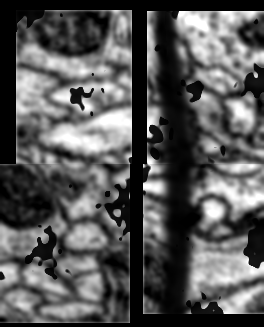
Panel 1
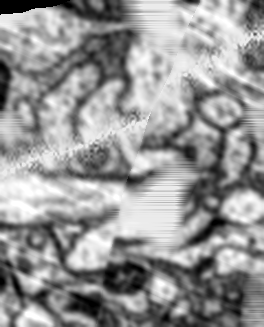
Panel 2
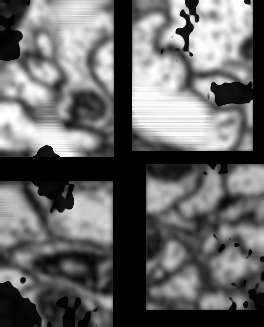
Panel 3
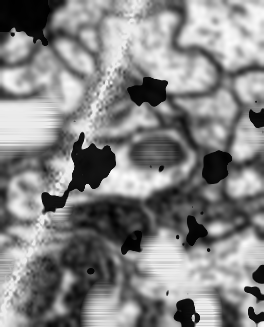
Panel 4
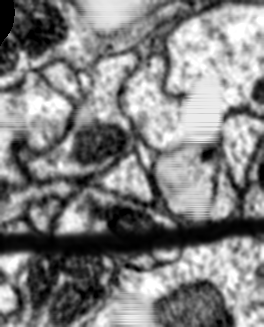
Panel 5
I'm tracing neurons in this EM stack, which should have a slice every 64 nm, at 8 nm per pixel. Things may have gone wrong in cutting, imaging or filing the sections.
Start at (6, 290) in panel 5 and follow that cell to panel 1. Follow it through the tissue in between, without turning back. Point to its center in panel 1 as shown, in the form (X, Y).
(91, 287)

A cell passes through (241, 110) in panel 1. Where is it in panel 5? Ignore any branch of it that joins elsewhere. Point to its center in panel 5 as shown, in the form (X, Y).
(226, 204)

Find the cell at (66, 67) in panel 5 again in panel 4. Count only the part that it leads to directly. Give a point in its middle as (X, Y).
(68, 46)

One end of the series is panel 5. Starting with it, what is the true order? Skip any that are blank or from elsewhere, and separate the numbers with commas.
5, 4, 3, 2, 1

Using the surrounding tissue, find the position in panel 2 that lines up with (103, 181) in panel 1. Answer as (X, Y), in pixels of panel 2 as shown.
(62, 260)

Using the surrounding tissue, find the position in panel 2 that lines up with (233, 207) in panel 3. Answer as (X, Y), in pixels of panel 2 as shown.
(229, 234)

